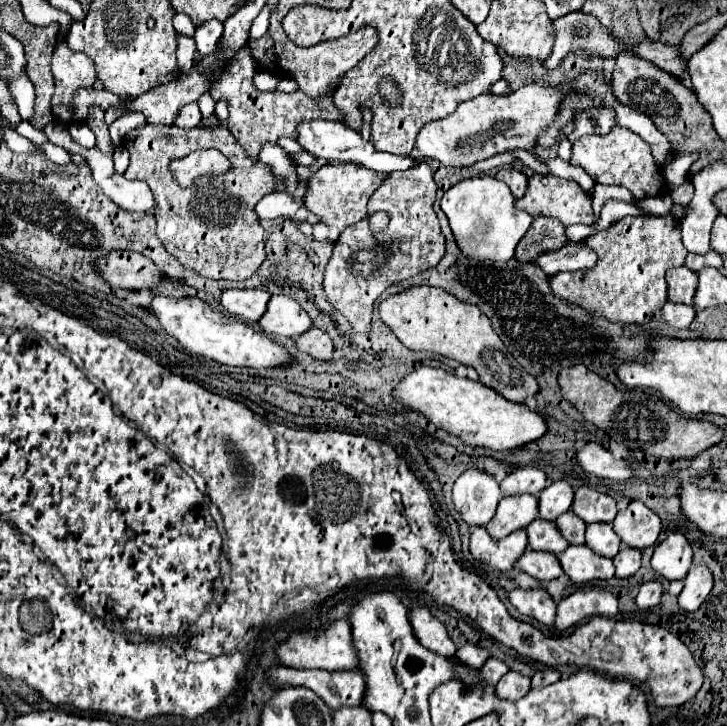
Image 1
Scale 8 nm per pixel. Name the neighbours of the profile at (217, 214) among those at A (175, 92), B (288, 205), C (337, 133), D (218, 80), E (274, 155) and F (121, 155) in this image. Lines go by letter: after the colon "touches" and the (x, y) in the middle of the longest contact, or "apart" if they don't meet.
A: touches (160, 124)
B: touches (257, 203)
C: apart
D: touches (241, 147)
E: touches (272, 174)
F: touches (129, 157)

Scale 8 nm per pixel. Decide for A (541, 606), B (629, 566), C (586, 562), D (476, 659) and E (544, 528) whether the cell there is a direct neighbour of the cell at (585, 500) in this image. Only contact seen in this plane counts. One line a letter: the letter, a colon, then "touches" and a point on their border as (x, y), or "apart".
A: apart
B: apart
C: apart
D: apart
E: apart

